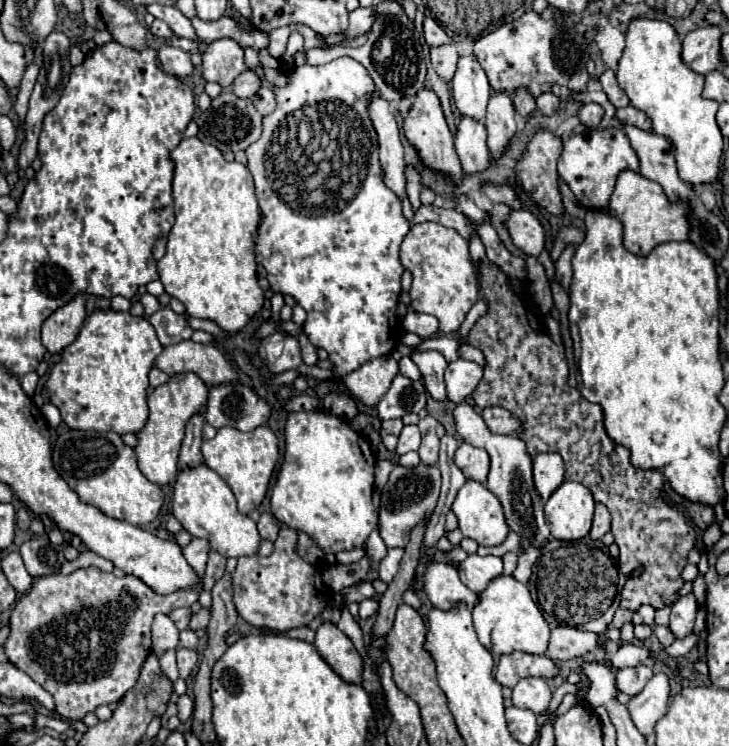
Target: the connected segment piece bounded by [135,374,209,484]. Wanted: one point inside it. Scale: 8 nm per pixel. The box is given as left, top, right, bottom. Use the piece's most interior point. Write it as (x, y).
(171, 405)

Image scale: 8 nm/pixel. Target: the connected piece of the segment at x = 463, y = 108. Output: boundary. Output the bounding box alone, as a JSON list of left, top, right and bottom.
[451,54,491,118]

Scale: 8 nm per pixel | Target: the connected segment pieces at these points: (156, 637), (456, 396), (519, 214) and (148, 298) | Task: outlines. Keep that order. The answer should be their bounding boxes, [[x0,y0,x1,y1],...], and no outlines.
[[153,614,179,654],[445,358,483,402],[509,210,545,256],[141,294,161,316]]

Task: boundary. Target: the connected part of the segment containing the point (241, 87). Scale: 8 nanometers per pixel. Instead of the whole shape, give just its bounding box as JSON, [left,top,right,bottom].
[233,70,263,98]

